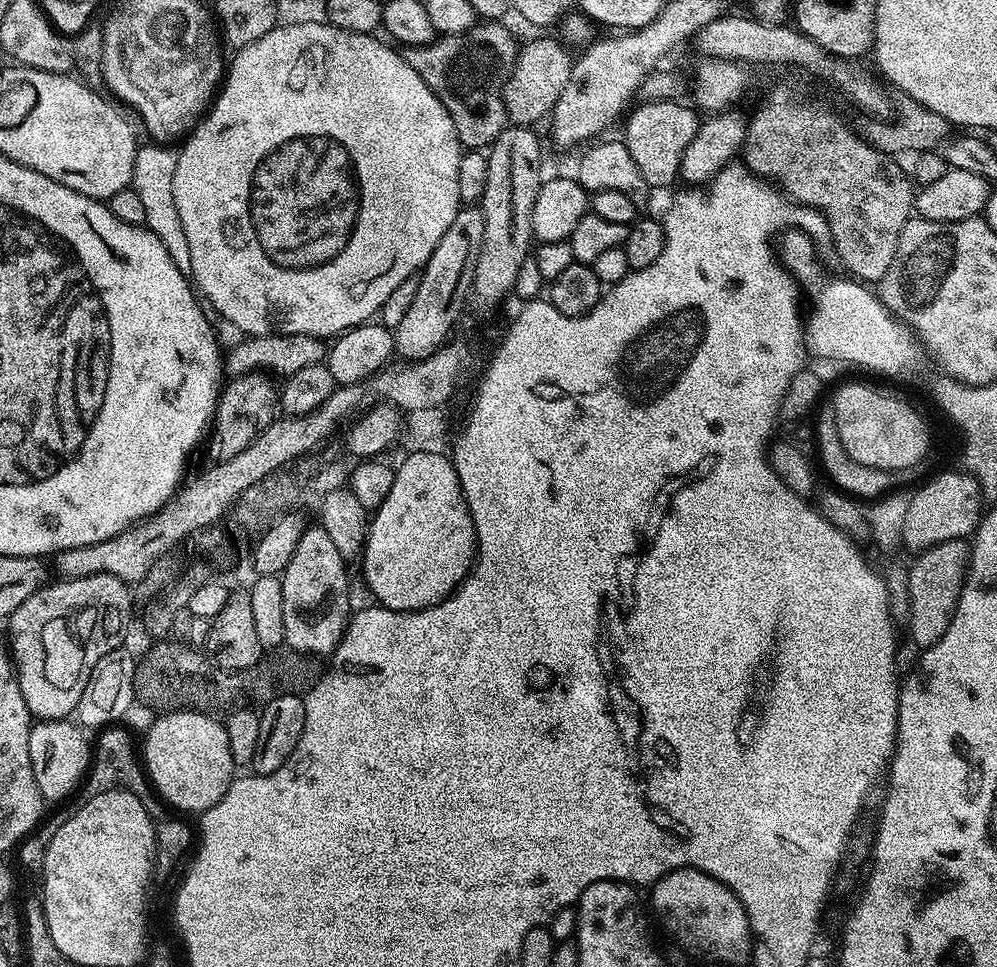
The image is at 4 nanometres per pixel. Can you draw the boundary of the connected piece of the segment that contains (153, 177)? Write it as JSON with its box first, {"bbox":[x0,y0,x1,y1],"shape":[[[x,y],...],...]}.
{"bbox":[130,142,191,273],"shape":[[[148,142],[148,145],[137,147],[134,158],[134,170],[132,171],[132,183],[130,187],[138,194],[138,198],[144,203],[146,209],[146,227],[155,234],[166,246],[166,254],[174,258],[174,266],[182,273],[191,273],[190,268],[190,246],[186,242],[186,234],[182,234],[182,221],[178,218],[178,209],[174,206],[174,166],[176,165],[177,153],[171,152],[171,147],[160,142]]]}

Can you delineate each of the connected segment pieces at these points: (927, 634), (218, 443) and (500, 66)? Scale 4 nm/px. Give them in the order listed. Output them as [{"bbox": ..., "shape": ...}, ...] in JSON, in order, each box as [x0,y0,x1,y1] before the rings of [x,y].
[{"bbox":[906,539,970,650],"shape":[[[967,539],[947,540],[941,544],[936,544],[933,548],[923,549],[920,556],[912,564],[912,569],[907,569],[908,589],[910,590],[910,614],[906,631],[909,632],[911,643],[915,644],[917,649],[923,650],[934,646],[942,634],[946,634],[946,626],[954,618],[954,610],[958,606],[958,598],[964,589],[964,581],[968,578],[968,566],[970,563],[970,544]]]},{"bbox":[208,370,278,461],"shape":[[[255,370],[241,376],[231,377],[223,385],[216,402],[214,421],[210,426],[212,442],[208,446],[208,452],[213,456],[211,458],[213,461],[229,460],[242,454],[242,450],[246,450],[246,446],[250,446],[254,438],[258,438],[258,434],[266,430],[266,426],[276,421],[278,418],[278,384],[275,382],[277,383],[271,375]]]},{"bbox":[402,22,518,150],"shape":[[[477,22],[462,34],[440,36],[421,48],[404,48],[402,55],[434,90],[454,122],[456,137],[468,150],[487,149],[506,127],[502,107],[502,74],[516,63],[518,43],[500,22]]]}]

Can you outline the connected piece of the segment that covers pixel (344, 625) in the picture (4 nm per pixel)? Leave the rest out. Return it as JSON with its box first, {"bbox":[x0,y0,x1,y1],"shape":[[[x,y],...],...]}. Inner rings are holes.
{"bbox":[280,526,350,658],"shape":[[[319,526],[305,527],[302,538],[298,538],[298,546],[294,546],[294,554],[280,576],[282,582],[282,622],[286,622],[284,644],[293,652],[299,652],[313,658],[331,657],[340,644],[344,631],[348,628],[350,607],[348,608],[348,572],[344,569],[346,558],[338,554],[330,534]]]}

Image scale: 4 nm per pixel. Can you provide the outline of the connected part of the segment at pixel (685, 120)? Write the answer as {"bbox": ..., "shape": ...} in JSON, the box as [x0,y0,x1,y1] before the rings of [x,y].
{"bbox":[622,100,702,189],"shape":[[[649,100],[639,106],[641,108],[633,107],[627,113],[628,125],[622,133],[624,145],[630,150],[630,158],[634,158],[642,178],[646,178],[649,189],[668,188],[677,183],[682,154],[686,154],[686,146],[694,142],[694,134],[702,123],[701,117],[696,117],[684,102],[674,100]]]}

